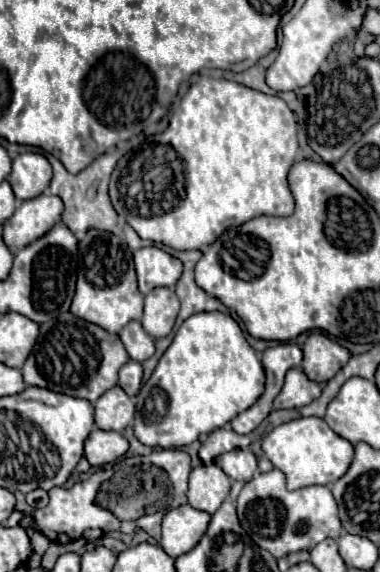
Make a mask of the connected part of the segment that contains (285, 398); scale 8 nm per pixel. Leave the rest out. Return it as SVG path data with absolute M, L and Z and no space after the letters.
M293 367L287 371L285 385L283 385L279 397L275 397L273 407L275 409L293 409L293 407L309 405L313 399L317 399L321 395L321 389L323 389L321 383L307 379L303 369Z

